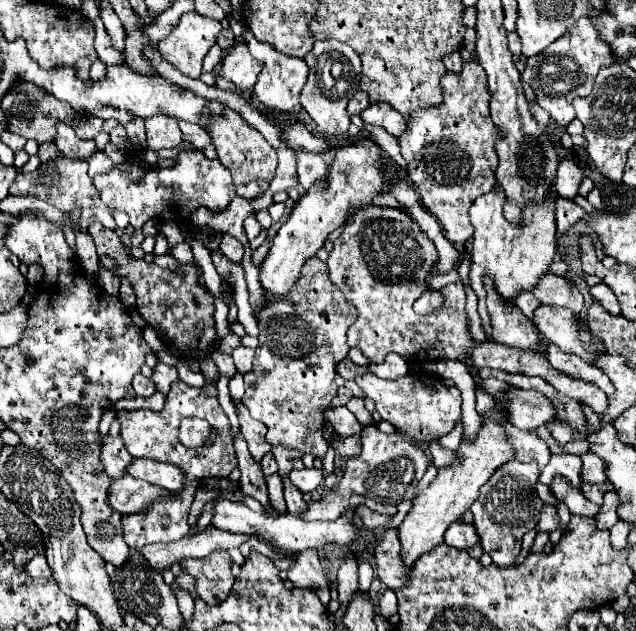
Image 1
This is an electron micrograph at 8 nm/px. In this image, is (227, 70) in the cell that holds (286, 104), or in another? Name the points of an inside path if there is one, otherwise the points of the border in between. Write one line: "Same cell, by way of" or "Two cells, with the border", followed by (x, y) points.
Two cells, with the border (247, 44), (249, 52), (257, 60), (260, 60), (263, 65), (260, 76), (257, 78), (257, 83), (253, 86), (251, 93)

